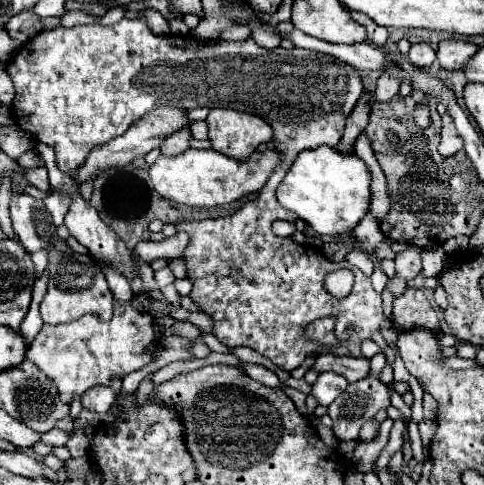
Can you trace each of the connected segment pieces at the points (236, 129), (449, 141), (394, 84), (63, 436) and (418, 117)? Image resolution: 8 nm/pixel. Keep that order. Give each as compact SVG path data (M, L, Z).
M230 108L210 110L206 124L212 150L234 160L246 160L262 142L272 138L272 128L262 118Z
M448 114L442 116L442 142L438 146L438 152L442 156L454 156L458 150L462 150L464 142L462 136L458 134L452 118Z
M380 72L380 76L378 76L378 82L376 82L376 90L374 90L374 96L376 96L376 100L382 100L382 102L386 102L388 98L392 98L392 96L396 96L398 94L398 88L400 88L400 78L398 76L392 76L392 74L384 74L384 72Z
M54 428L54 430L50 430L48 434L42 434L42 442L52 442L54 446L66 446L70 434L72 434L72 432L66 432L66 430Z
M426 102L416 104L414 122L416 122L416 126L420 126L420 128L428 128L428 126L430 126L430 108L428 108Z

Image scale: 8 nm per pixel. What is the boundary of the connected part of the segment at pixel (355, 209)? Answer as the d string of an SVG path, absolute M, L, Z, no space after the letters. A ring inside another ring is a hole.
M330 146L306 150L296 158L284 182L278 186L278 202L306 220L308 226L322 236L338 236L352 232L370 210L370 170L356 154L340 154Z

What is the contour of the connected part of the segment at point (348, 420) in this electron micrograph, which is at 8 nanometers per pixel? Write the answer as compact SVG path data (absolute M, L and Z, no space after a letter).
M376 354L374 358L370 358L370 366L372 366L372 372L366 380L360 380L360 382L354 382L350 384L330 406L328 406L328 416L334 420L334 434L340 442L346 442L346 440L358 440L358 432L362 428L362 424L366 420L372 420L374 414L378 410L386 410L390 406L390 390L388 386L384 386L380 380L378 380L378 372L384 368L386 364L386 358L384 354Z

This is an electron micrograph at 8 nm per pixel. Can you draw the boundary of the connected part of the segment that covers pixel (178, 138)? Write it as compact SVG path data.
M188 128L178 130L176 134L168 136L168 138L160 144L160 152L166 154L166 156L178 156L178 154L182 154L186 148L190 148L190 140L192 140L192 134L190 134Z

